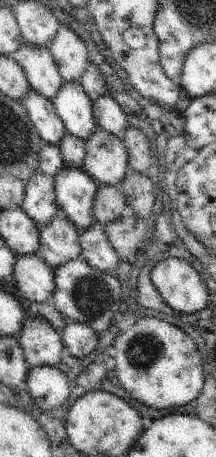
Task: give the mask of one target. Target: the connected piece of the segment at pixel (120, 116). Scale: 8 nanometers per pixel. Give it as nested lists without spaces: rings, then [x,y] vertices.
[[[109,94],[101,95],[92,102],[93,115],[100,129],[105,129],[123,140],[127,129],[127,115],[121,105]]]

